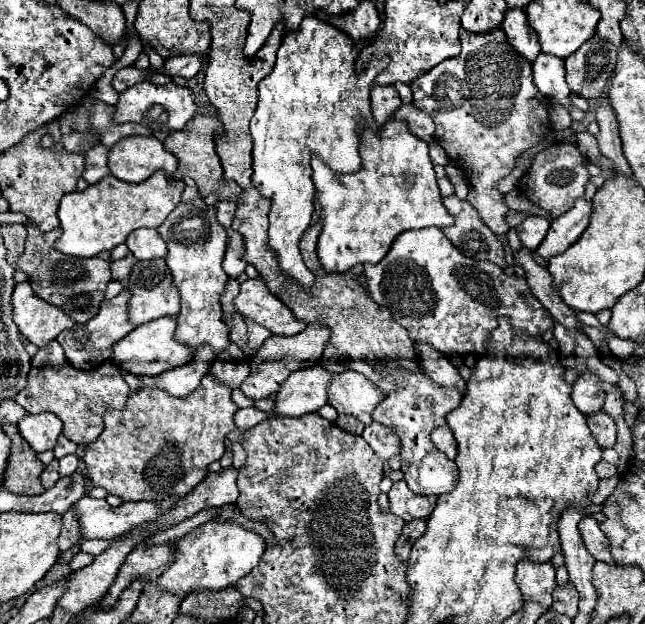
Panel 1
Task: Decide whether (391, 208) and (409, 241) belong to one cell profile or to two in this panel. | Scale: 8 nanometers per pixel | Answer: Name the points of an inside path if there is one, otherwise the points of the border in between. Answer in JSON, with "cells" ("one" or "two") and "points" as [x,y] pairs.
{"cells":"two","points":[[363,265],[378,264],[382,258],[388,255],[394,240],[404,232],[429,227],[443,229]]}

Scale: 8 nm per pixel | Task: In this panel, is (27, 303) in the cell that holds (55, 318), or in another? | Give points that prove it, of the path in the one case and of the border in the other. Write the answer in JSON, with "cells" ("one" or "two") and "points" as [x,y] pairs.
{"cells":"one","points":[[43,308]]}

